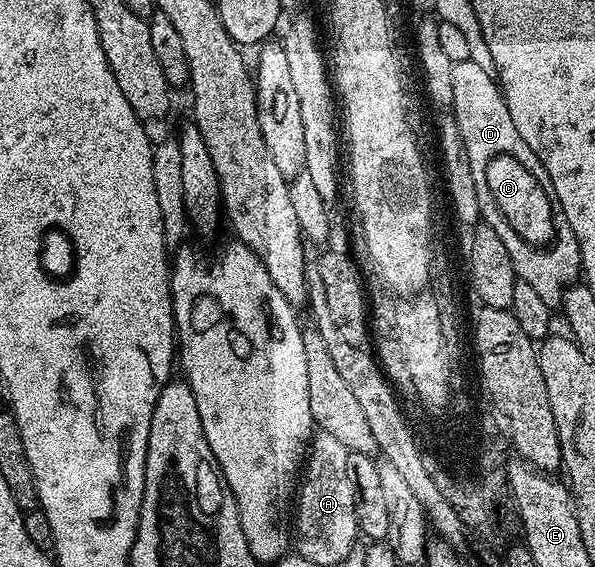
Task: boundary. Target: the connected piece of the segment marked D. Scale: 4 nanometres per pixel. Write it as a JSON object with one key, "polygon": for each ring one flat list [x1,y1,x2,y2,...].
{"polygon":[[459,61,451,69,451,85,453,86,452,118,457,120,459,133,463,137,463,145,467,149,467,161,471,167,475,163,483,163,487,159,499,159,503,165,519,165,529,167,525,173,535,181,537,189,549,189,551,183,545,164,535,157,531,145,519,137,519,129,515,129,515,121,511,121,511,113,507,113,507,101,501,95,501,85,497,82,494,72,475,65,475,61]]}

